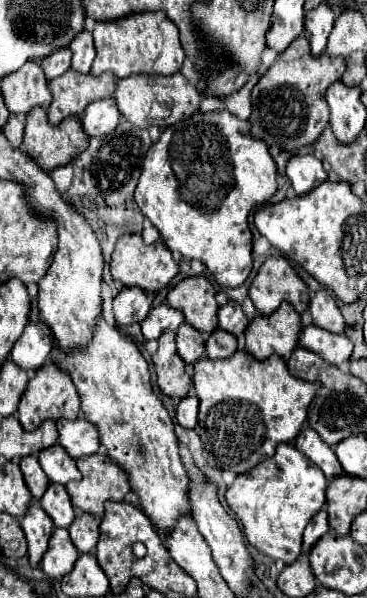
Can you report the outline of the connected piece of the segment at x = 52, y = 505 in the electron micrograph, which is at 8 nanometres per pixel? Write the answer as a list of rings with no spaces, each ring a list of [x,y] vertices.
[[[51,483],[45,495],[41,497],[41,507],[47,511],[47,515],[53,519],[57,527],[69,527],[75,519],[75,511],[65,485]]]

